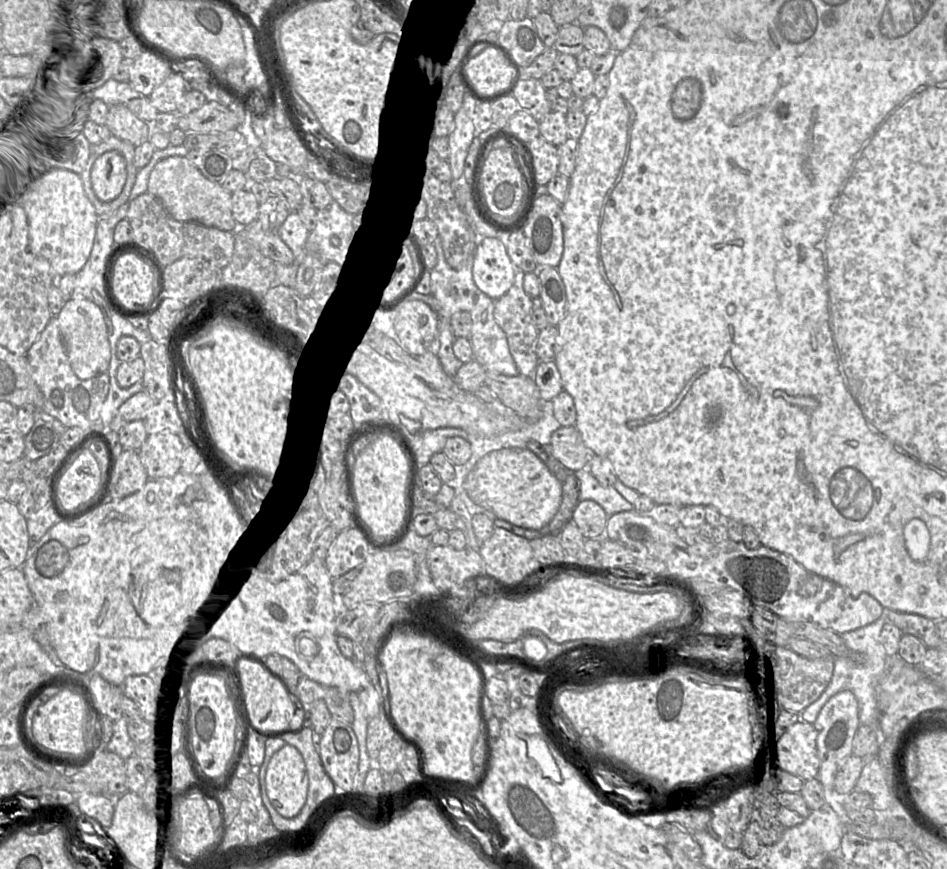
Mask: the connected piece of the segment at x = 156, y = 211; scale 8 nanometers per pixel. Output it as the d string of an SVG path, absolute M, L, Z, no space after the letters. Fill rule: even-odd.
M148 192L130 202L126 219L132 227L132 240L152 249L163 267L184 257L203 258L219 269L225 268L231 262L235 245L233 232L206 227L196 222L179 222L173 219L162 203Z

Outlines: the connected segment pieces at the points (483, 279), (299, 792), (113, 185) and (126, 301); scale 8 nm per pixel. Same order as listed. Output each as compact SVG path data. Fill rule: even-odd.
M505 237L480 240L474 251L473 280L493 300L502 297L513 285L516 267L506 249Z
M286 744L271 758L266 771L266 791L275 810L285 818L297 816L309 789L308 770L297 748Z
M118 151L102 154L91 167L91 183L95 196L111 202L123 191L127 179L127 163Z
M128 253L115 264L112 287L115 296L125 307L143 310L153 302L155 275L146 263Z

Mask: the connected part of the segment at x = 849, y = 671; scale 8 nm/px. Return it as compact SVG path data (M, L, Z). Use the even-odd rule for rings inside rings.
M884 613L869 625L840 634L852 651L851 657L834 658L834 671L830 684L817 701L800 713L801 721L814 724L821 709L831 697L843 690L849 690L855 695L859 705L859 724L872 729L878 728L877 686L888 670L888 654L881 640L881 630L887 621L887 615Z

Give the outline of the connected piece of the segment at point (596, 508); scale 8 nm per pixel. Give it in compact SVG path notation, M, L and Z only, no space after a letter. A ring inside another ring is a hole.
M593 500L580 501L572 522L585 539L600 539L605 535L608 516L603 508Z

